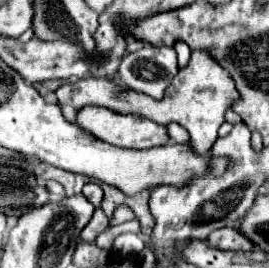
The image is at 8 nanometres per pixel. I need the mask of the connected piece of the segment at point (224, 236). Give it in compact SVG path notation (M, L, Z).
M221 227L209 235L209 245L225 251L253 251L253 243L239 231L231 227Z

